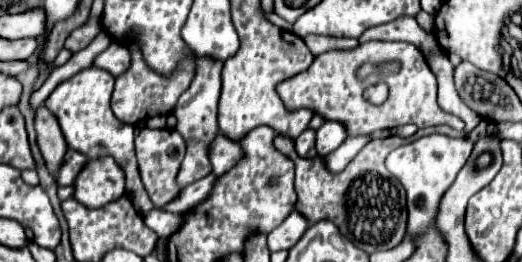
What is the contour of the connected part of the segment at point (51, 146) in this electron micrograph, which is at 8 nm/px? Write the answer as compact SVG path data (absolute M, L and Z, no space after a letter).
M40 106L34 116L34 126L36 126L36 134L38 134L38 146L46 160L46 166L52 172L52 176L56 176L62 156L68 150L66 140L60 132L58 120L46 106Z

